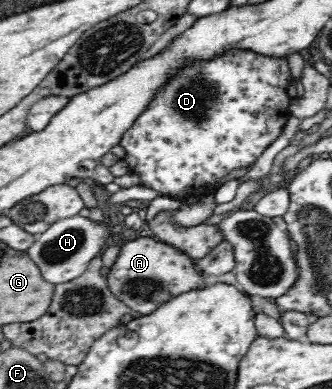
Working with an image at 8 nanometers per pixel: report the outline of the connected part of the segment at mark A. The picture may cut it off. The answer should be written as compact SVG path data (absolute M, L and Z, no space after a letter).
M140 237L118 248L117 257L106 276L108 289L115 298L126 304L131 311L150 315L168 300L198 289L201 274L183 252L152 237Z

